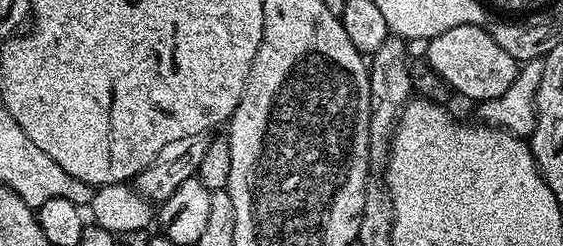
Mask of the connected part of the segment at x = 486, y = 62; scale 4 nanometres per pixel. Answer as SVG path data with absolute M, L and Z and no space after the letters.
M480 25L464 27L448 27L440 35L429 38L429 47L425 60L448 83L455 94L467 97L473 103L481 103L488 99L496 99L512 87L520 68L520 62L512 59L496 39L492 39L489 28Z

